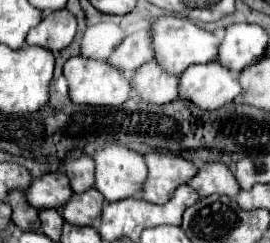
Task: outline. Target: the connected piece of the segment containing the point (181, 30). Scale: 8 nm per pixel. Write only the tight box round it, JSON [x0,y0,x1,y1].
[153,17,221,75]

